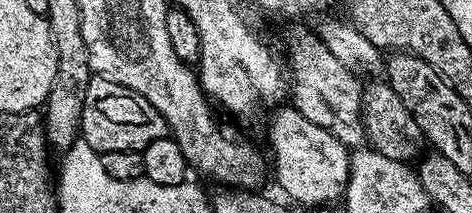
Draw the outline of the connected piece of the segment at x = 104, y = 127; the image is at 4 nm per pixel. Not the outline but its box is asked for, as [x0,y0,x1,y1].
[81,76,167,154]

